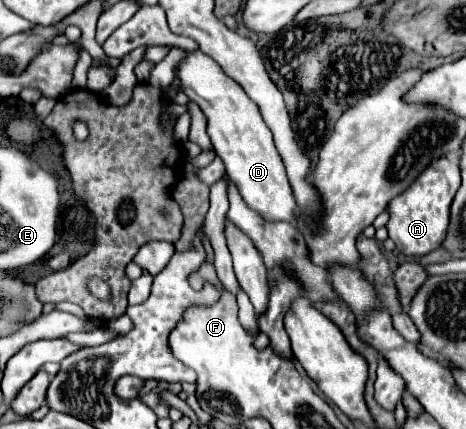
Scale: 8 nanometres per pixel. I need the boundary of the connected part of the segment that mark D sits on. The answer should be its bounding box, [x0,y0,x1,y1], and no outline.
[175,50,297,220]

